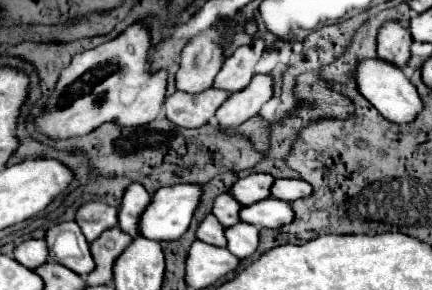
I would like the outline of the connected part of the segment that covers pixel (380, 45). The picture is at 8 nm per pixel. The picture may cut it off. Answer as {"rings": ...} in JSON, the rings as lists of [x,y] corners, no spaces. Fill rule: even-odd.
{"rings":[[[387,22],[377,36],[377,56],[397,68],[407,70],[409,58],[411,58],[411,32],[397,24],[397,22]]]}

